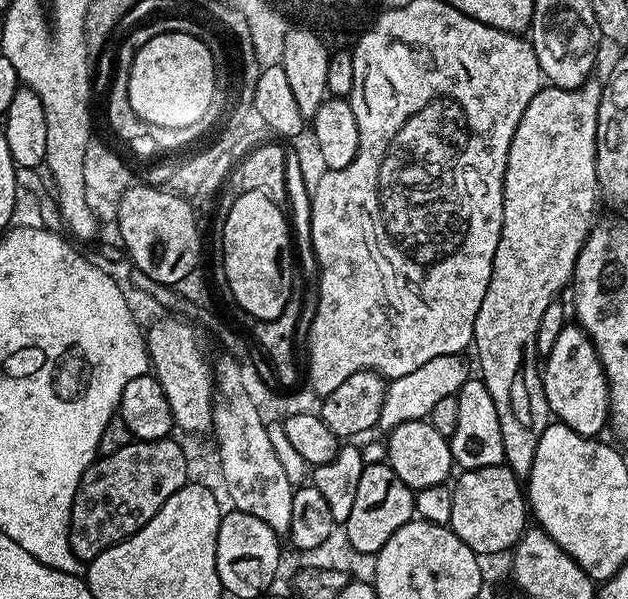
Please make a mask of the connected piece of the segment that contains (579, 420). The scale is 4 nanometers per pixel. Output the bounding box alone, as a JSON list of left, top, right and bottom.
[543,324,609,438]

